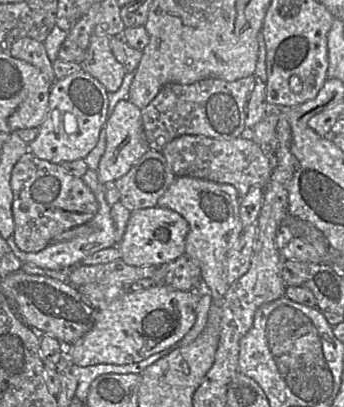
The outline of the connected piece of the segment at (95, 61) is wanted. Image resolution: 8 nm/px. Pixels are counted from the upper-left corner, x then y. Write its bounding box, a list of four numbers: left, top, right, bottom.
[81,35,126,93]

